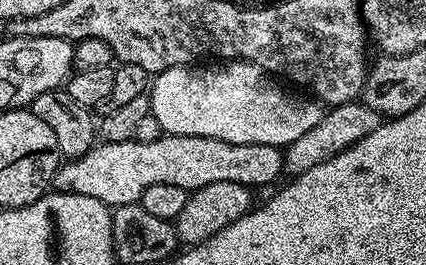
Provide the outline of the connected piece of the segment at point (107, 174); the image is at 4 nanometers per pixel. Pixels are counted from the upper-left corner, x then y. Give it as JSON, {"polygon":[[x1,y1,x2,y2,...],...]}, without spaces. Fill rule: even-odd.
{"polygon":[[164,134,148,142,100,141,85,156,64,161,53,179,56,191,93,196,106,206,133,206,153,184,177,184,188,192,229,180,248,188,267,186,284,173,284,151,269,144,229,144,205,136]]}

